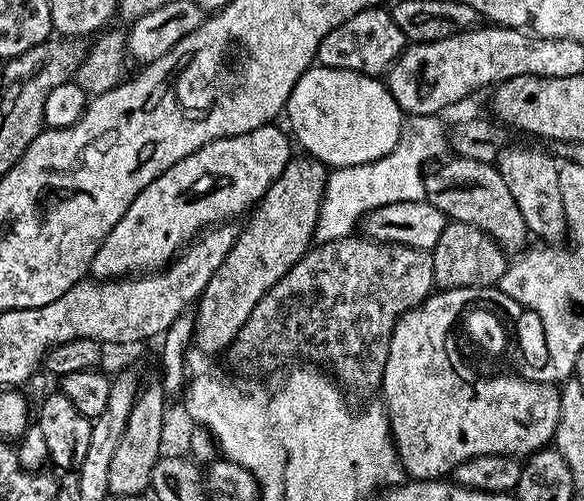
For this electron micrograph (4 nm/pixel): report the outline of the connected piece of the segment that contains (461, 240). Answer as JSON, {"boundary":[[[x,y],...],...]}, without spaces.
{"boundary":[[[451,221],[442,230],[442,238],[430,249],[434,262],[435,287],[445,288],[491,288],[499,285],[506,274],[510,260],[503,248],[482,229],[466,222]]]}

